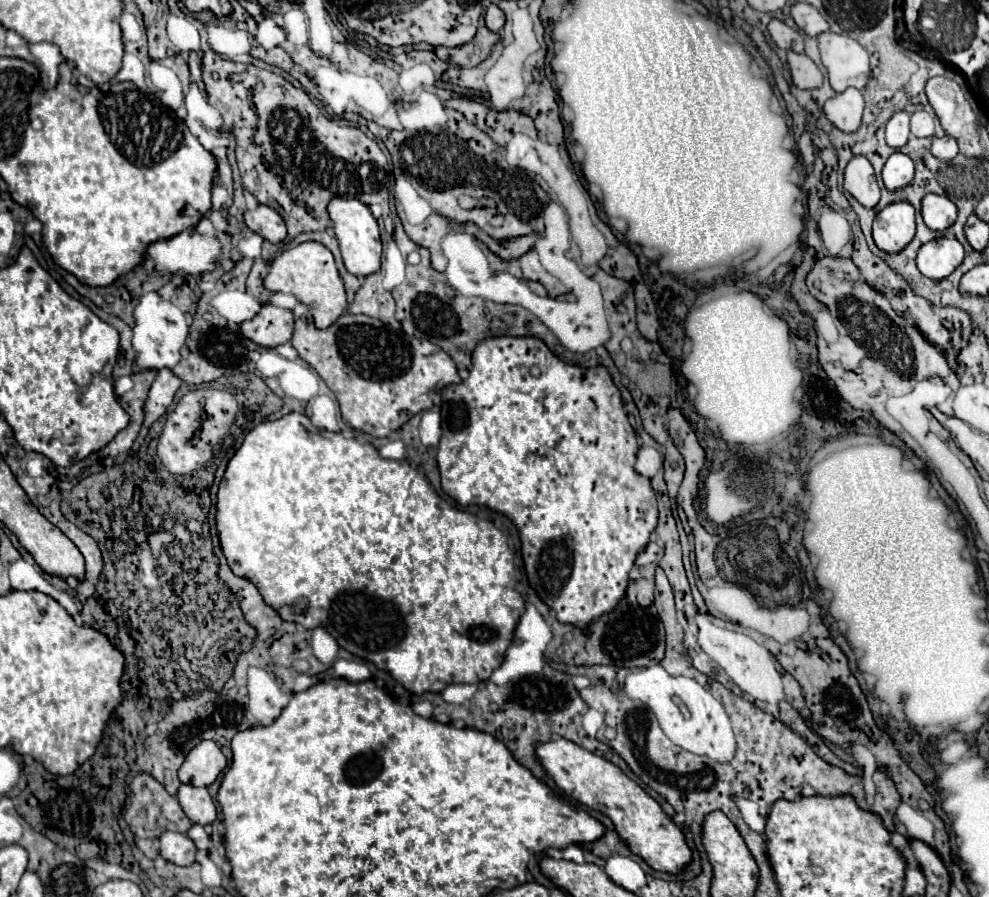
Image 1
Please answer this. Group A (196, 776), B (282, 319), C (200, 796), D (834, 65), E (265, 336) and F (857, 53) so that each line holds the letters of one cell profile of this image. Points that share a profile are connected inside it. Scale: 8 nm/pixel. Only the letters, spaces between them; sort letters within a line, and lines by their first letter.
A
B E
C
D F

